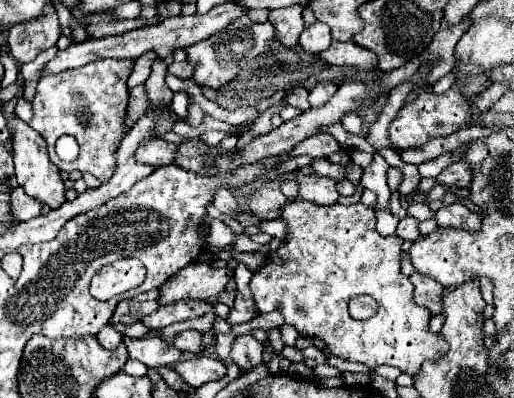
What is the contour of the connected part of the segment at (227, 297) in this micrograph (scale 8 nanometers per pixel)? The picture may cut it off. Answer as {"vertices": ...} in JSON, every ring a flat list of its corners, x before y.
{"vertices":[[223,291,222,293,210,297,206,299,205,301,214,304,215,302,221,302,230,308,234,306,234,301,236,298,237,291]]}

